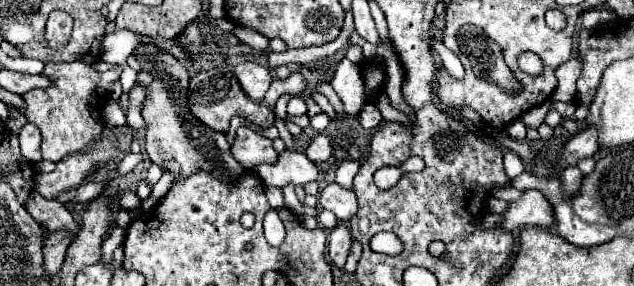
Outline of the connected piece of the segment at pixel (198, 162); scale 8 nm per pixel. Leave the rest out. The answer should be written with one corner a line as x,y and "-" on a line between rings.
140,45
136,55
142,69
148,69
154,75
154,83
148,87
142,105
142,117
146,121
144,145
152,163
168,171
174,181
182,181
198,171
208,171
210,175
216,175
216,179
222,179
222,183
234,185
248,169
232,157
224,133
204,127
204,123
198,123
198,119
194,119
194,115
188,111
186,91
190,77
184,65
154,45

